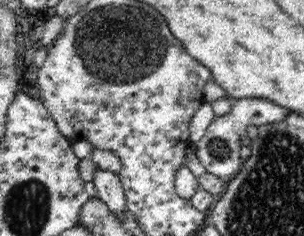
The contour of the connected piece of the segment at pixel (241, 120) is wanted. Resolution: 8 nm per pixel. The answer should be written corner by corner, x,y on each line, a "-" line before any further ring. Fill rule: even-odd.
266,99
233,100
231,110
226,115
216,116
208,126
203,138
193,145
196,158
200,160
204,171
216,175
222,180
231,180
241,170
243,160
240,157
240,147
242,147
243,138
249,127
254,125
258,128
264,123
280,123
282,119
286,119
288,111
288,108
280,107

